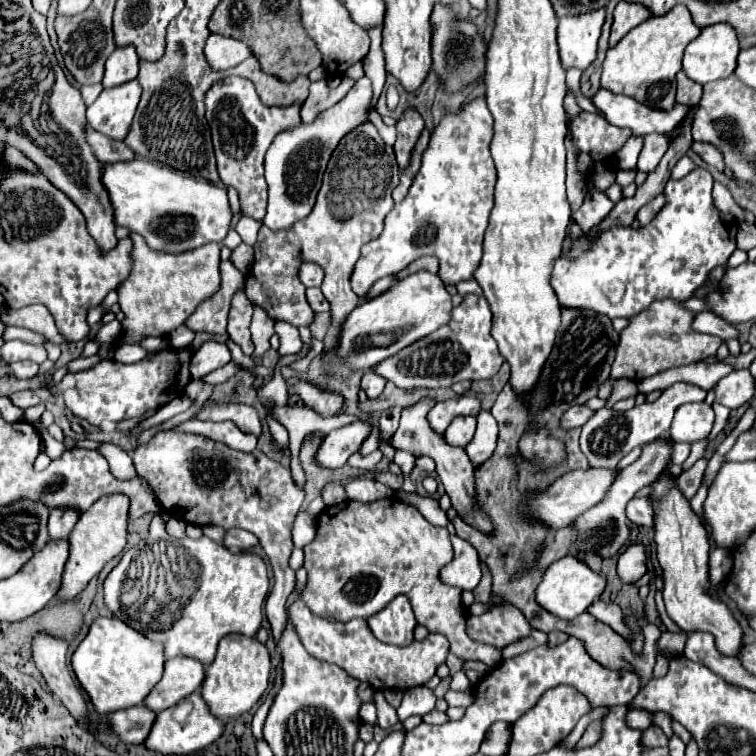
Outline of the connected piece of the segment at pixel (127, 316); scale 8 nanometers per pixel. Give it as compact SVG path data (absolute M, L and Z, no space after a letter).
M132 232L130 238L134 242L134 270L118 288L118 304L124 312L124 320L116 346L140 344L148 336L166 338L172 330L188 320L188 316L202 300L208 298L208 294L214 294L214 290L220 286L220 244L206 244L182 254L168 254L150 250L146 240L136 232Z

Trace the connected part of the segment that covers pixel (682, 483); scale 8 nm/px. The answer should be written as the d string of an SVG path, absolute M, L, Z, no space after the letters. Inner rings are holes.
M700 458L690 470L686 470L686 472L682 472L678 476L676 488L682 490L682 494L686 496L686 500L690 500L696 494L696 490L700 488L700 482L702 482L702 476L704 476L706 466L708 466L708 460L706 458Z

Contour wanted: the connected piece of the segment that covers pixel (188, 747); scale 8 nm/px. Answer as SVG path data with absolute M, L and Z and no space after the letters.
M194 692L192 696L188 696L188 700L194 702L194 710L188 714L188 718L184 722L174 720L172 712L174 708L166 708L158 714L158 722L154 722L154 730L150 732L150 738L146 738L144 746L162 754L192 754L198 752L206 746L210 746L212 742L216 742L222 734L224 734L224 722L218 720L216 716L212 716L212 712L208 710L208 704L204 702L200 692Z

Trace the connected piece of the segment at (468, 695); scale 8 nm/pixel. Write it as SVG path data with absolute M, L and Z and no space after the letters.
M466 690L466 692L446 692L446 702L450 706L462 706L462 708L468 708L472 702L476 700L476 694L472 694L472 690Z

